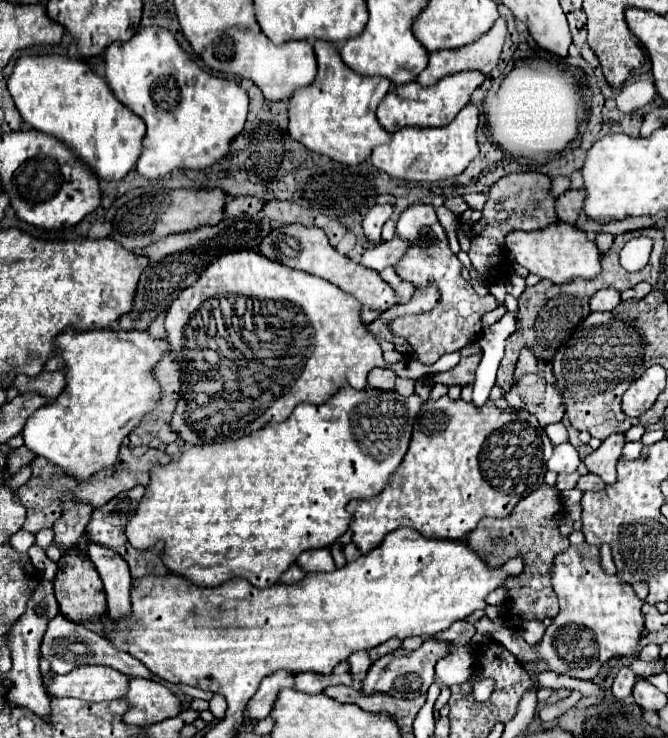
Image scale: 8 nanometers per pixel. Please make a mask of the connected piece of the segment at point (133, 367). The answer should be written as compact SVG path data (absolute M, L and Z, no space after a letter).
M104 328L90 332L66 330L54 338L54 346L56 346L56 354L60 354L64 360L62 370L66 376L66 390L28 418L22 432L24 446L32 450L36 456L42 456L48 462L56 464L58 468L62 468L66 474L74 478L90 478L106 464L110 466L116 464L122 438L128 436L130 430L138 426L142 416L156 406L160 398L160 386L150 376L150 370L168 350L168 344L166 340L154 340L148 332L132 330L118 334L110 328Z

